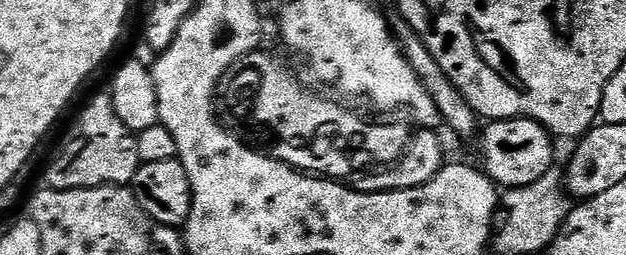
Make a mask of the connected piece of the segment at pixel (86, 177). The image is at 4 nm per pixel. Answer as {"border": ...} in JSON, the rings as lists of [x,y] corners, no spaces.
{"border":[[[105,94],[105,96],[95,97],[78,114],[77,121],[70,126],[69,133],[66,134],[65,141],[62,142],[61,149],[57,152],[57,157],[50,162],[49,169],[45,172],[44,183],[60,192],[79,190],[80,188],[98,188],[104,184],[129,186],[132,185],[137,168],[141,164],[136,135],[127,126],[123,126],[119,114],[115,114],[112,95]]]}

